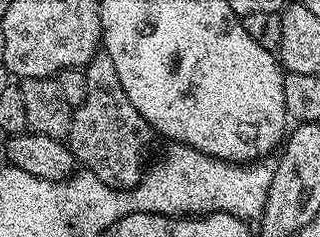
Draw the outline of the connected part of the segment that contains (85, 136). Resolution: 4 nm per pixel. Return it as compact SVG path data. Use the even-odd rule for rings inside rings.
M105 51L99 52L84 67L88 79L88 96L74 109L68 144L74 160L87 173L94 173L113 189L134 189L148 168L146 152L150 149L150 124L136 111L120 84L120 75Z

